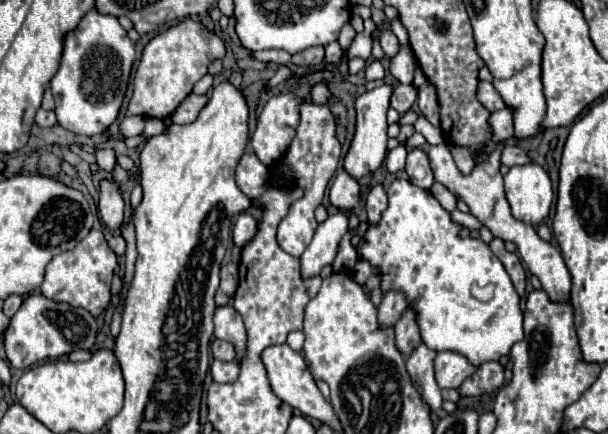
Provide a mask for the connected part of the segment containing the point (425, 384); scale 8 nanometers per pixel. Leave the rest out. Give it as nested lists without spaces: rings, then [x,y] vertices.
[[[419,344],[407,358],[407,372],[411,376],[411,384],[417,388],[431,412],[441,408],[441,390],[433,376],[433,356],[433,350],[429,350],[425,344]]]

